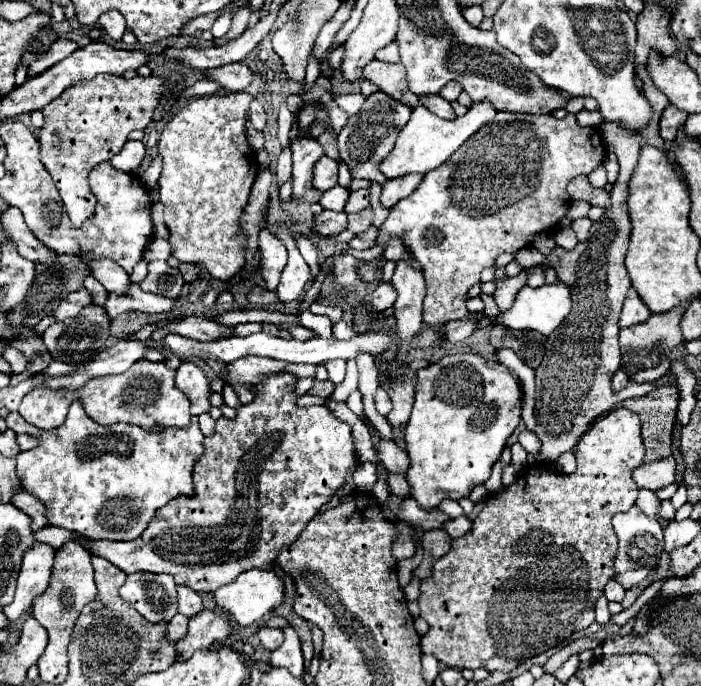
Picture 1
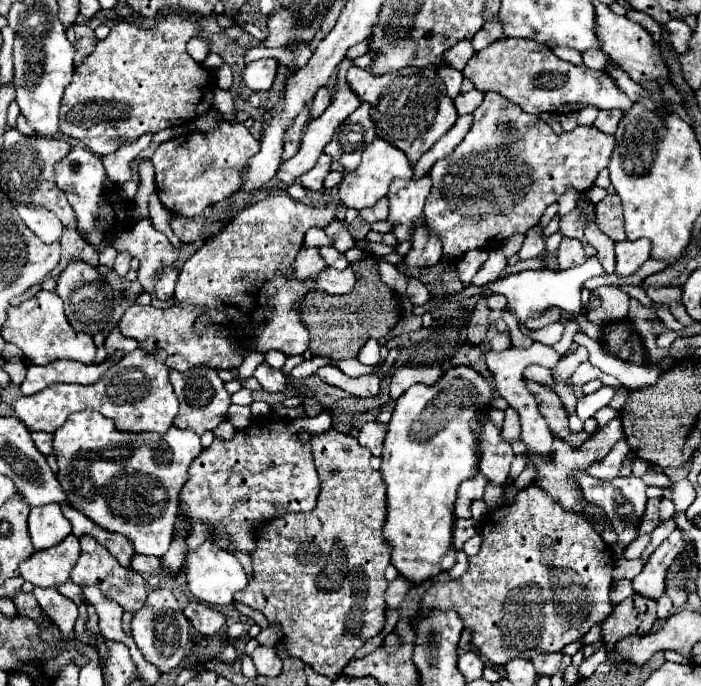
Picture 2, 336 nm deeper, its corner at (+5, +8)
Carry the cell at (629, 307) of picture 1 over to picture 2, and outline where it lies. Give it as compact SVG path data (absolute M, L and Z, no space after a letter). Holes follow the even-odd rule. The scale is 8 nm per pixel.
M646 238L633 242L629 240L616 242L615 253L615 274L619 274L619 276L631 276L651 256L651 242Z

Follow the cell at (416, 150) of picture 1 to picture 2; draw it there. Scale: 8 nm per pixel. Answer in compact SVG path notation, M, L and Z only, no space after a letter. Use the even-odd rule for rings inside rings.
M375 138L367 146L367 150L363 150L363 160L361 160L359 168L353 172L347 172L343 182L339 184L341 204L345 208L353 208L353 210L369 208L383 196L387 196L389 184L393 182L393 178L411 178L411 176L413 176L413 170L411 170L407 156L401 150L397 150L395 146L391 146L389 142L385 142L383 138Z

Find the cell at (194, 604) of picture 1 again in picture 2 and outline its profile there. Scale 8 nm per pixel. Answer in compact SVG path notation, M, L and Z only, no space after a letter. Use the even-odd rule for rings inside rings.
M189 602L185 608L183 608L183 614L187 616L187 620L191 622L191 626L205 634L205 636L213 636L213 634L219 634L221 628L225 626L227 622L227 616L211 606L207 606L205 602Z

